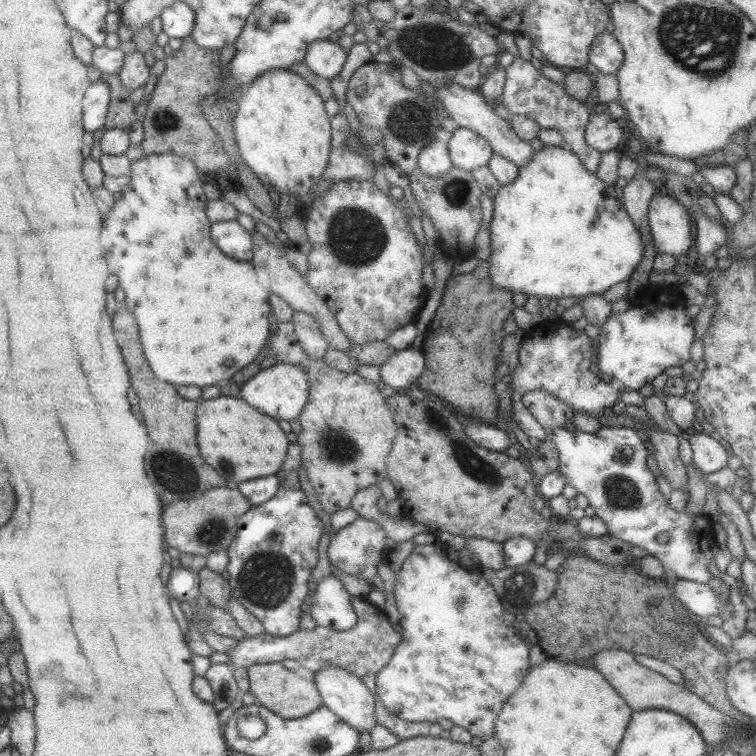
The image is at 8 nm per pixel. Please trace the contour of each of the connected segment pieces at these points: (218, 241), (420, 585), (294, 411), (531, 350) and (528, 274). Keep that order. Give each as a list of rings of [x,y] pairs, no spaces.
[[[236,220],[212,223],[210,236],[214,244],[230,258],[250,261],[253,257],[251,234]]]
[[[439,539],[431,544],[416,544],[411,554],[402,564],[400,571],[397,572],[397,583],[395,588],[395,602],[398,612],[402,615],[400,626],[403,628],[402,642],[398,644],[391,656],[390,662],[376,676],[376,694],[380,702],[394,715],[398,716],[409,723],[412,722],[432,722],[446,718],[455,725],[466,728],[472,736],[478,736],[482,741],[495,736],[495,722],[499,712],[503,709],[504,703],[514,694],[514,691],[522,684],[523,678],[529,671],[529,648],[531,647],[523,636],[514,633],[512,623],[515,622],[515,614],[506,610],[502,606],[502,601],[494,587],[481,575],[481,571],[474,565],[473,568],[467,569],[454,562],[448,552],[448,543]]]
[[[277,363],[276,365],[260,370],[252,380],[242,384],[241,396],[252,408],[260,410],[266,416],[276,418],[276,421],[290,421],[299,419],[300,413],[306,407],[310,396],[310,383],[304,369],[298,365]]]
[[[570,326],[561,328],[546,328],[539,331],[532,328],[519,346],[519,362],[512,373],[512,410],[513,420],[528,437],[540,442],[547,440],[544,428],[536,421],[529,409],[523,405],[522,397],[535,390],[544,390],[558,398],[562,403],[572,407],[574,412],[592,415],[602,414],[604,408],[612,407],[621,398],[622,389],[615,383],[604,382],[600,373],[594,373],[592,368],[592,351],[596,348],[593,341],[584,330],[576,330]]]
[[[544,145],[540,151],[535,151],[533,159],[528,165],[520,168],[516,180],[510,184],[501,185],[498,194],[493,198],[494,210],[493,221],[490,224],[490,250],[489,256],[490,270],[489,275],[491,283],[495,284],[496,288],[505,288],[512,293],[522,292],[528,296],[546,296],[552,298],[564,298],[566,296],[588,296],[589,294],[602,294],[606,292],[614,284],[618,284],[624,280],[628,280],[629,276],[635,271],[638,263],[645,258],[645,244],[642,237],[630,218],[627,210],[624,208],[620,197],[621,193],[616,184],[606,184],[600,180],[594,172],[590,172],[582,164],[581,158],[569,147],[555,147]]]

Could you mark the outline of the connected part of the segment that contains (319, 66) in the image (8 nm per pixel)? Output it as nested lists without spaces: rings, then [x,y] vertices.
[[[328,39],[317,40],[308,47],[303,62],[312,73],[331,81],[342,72],[347,55],[348,52],[338,43]]]

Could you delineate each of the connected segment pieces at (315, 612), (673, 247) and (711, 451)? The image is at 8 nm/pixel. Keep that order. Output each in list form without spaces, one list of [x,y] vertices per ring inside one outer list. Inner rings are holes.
[[[329,575],[316,583],[315,594],[306,606],[316,624],[336,631],[350,630],[357,623],[357,614],[340,579]]]
[[[655,194],[649,204],[649,227],[658,253],[680,256],[692,246],[690,210],[669,195]]]
[[[705,432],[689,438],[693,450],[693,464],[705,475],[727,466],[728,449]]]

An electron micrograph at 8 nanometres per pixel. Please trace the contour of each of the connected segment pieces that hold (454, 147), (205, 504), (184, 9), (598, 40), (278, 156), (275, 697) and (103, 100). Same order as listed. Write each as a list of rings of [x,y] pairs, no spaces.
[[[459,127],[447,144],[453,167],[472,173],[487,166],[493,150],[487,140],[469,128]]]
[[[215,486],[209,489],[190,500],[176,500],[164,505],[166,547],[207,557],[211,552],[227,550],[236,538],[239,518],[252,509],[253,505],[234,486]]]
[[[176,2],[167,6],[162,15],[163,32],[169,38],[184,39],[192,35],[196,24],[196,13],[185,2]]]
[[[607,31],[594,39],[588,60],[598,68],[600,73],[617,74],[624,59],[623,46],[613,34]]]
[[[268,70],[245,88],[239,102],[234,132],[244,163],[269,191],[296,198],[310,193],[331,153],[331,118],[319,92],[292,70]]]
[[[281,662],[253,664],[247,667],[247,678],[249,678],[249,692],[255,696],[257,702],[278,713],[278,716],[287,719],[303,717],[323,705],[316,683],[299,676],[295,671],[284,667]]]
[[[101,79],[86,89],[83,100],[83,127],[86,131],[100,134],[105,126],[111,101],[110,89]]]

